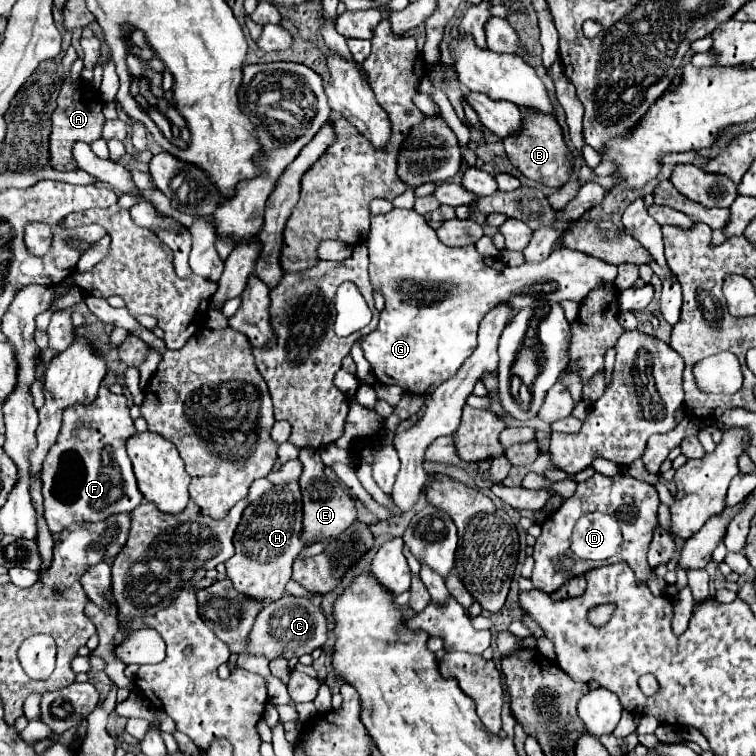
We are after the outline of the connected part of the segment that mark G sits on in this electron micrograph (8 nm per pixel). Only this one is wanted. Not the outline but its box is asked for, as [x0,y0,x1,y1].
[361,209,617,395]

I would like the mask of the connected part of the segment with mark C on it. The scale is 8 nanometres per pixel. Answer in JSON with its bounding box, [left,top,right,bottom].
[249,595,327,659]

